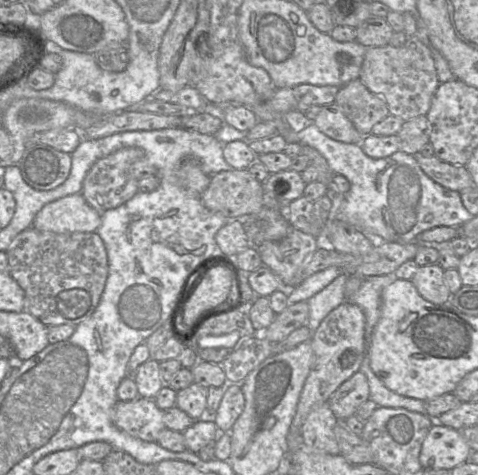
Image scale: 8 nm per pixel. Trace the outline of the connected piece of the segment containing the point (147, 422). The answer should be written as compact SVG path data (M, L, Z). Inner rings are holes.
M137 397L130 401L118 401L114 410L114 423L116 426L127 432L133 437L147 442L157 442L159 433L164 430L162 409L160 409L155 400Z

